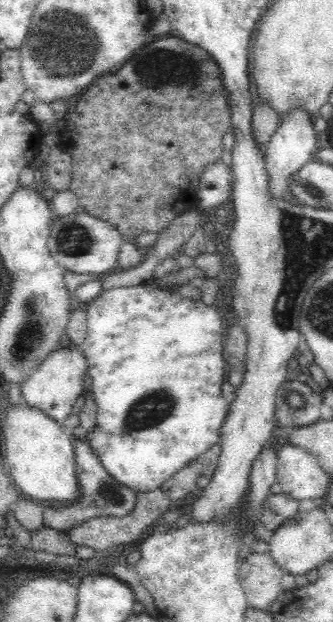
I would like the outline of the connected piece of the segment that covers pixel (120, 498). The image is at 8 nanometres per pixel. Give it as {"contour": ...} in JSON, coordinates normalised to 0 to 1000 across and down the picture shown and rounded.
{"contour":[[[189,686],[189,693],[210,706],[225,728],[225,764],[231,765],[231,777],[240,786],[246,786],[246,797],[210,810],[138,810],[129,825],[132,844],[198,854],[276,833],[306,828],[366,831],[384,822],[396,822],[396,815],[408,809],[408,791],[348,773],[318,757],[294,733],[276,725],[270,714],[255,707],[255,701],[231,699],[225,695],[216,696],[216,691],[201,686]]]}

